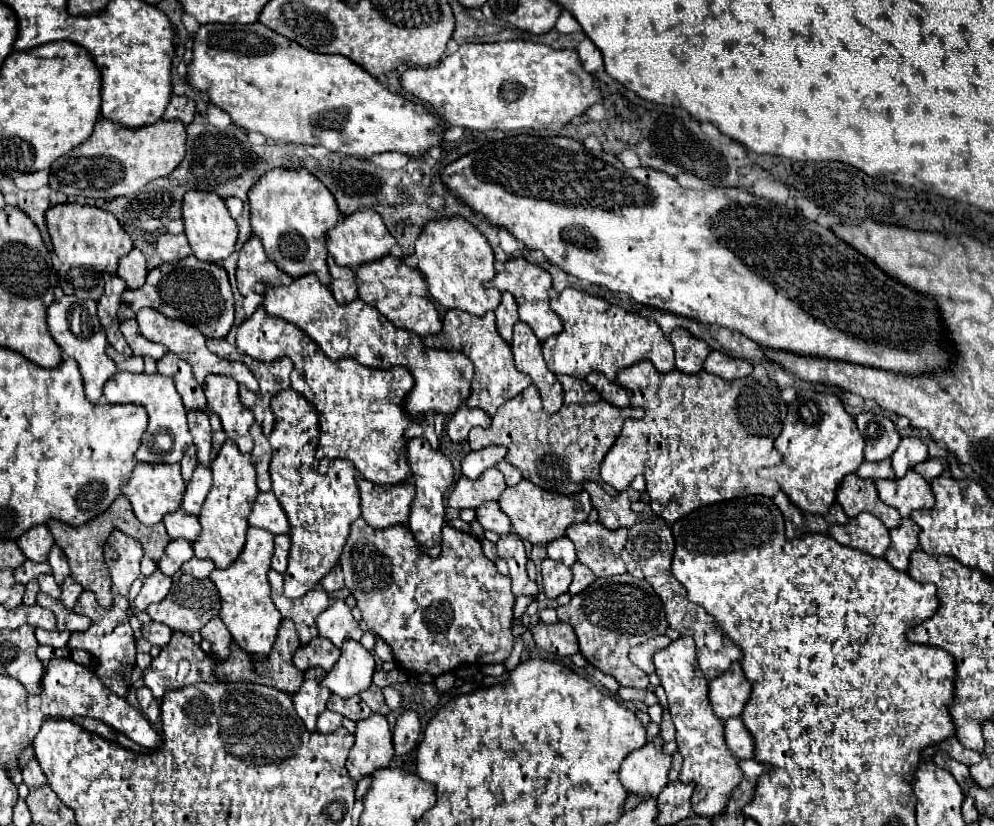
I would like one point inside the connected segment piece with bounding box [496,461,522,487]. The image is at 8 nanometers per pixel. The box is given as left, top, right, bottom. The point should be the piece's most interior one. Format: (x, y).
(512, 475)

